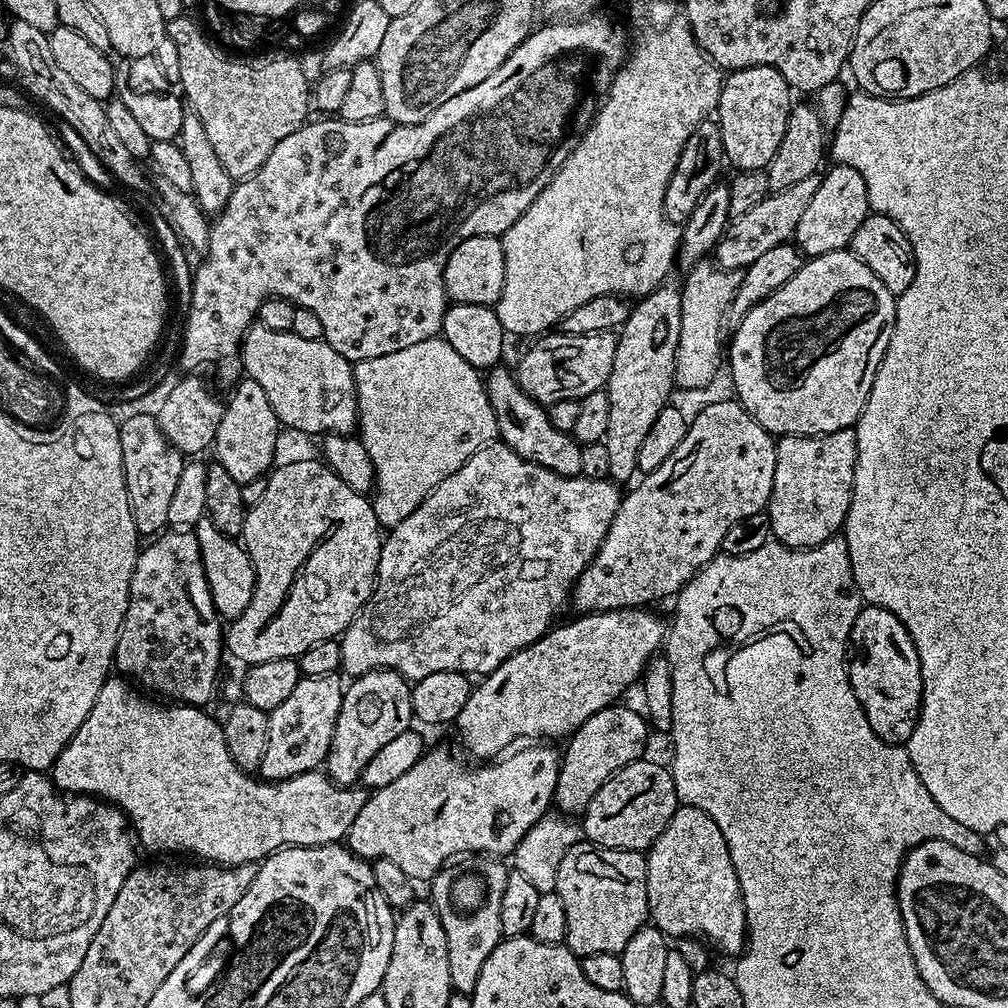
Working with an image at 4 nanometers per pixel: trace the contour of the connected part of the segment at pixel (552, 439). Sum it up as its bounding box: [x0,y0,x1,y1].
[484,366,582,476]

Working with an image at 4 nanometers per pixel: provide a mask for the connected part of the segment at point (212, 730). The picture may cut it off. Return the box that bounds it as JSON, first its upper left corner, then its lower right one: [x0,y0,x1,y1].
[50,678,369,866]

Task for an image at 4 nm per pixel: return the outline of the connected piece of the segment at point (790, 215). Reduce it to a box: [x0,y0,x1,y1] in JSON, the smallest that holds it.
[715,175,820,270]

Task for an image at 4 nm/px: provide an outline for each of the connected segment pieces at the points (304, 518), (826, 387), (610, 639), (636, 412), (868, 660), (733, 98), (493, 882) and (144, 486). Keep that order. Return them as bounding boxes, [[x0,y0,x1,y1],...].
[[226,459,382,666],[726,250,897,436],[454,607,666,758],[602,282,682,481],[847,606,924,745],[714,66,794,172],[430,854,510,994],[119,411,186,538]]

